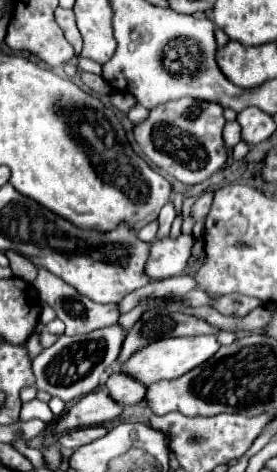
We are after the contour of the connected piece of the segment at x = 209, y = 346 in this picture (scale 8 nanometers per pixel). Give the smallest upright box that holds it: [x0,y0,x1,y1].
[121,335,219,385]

